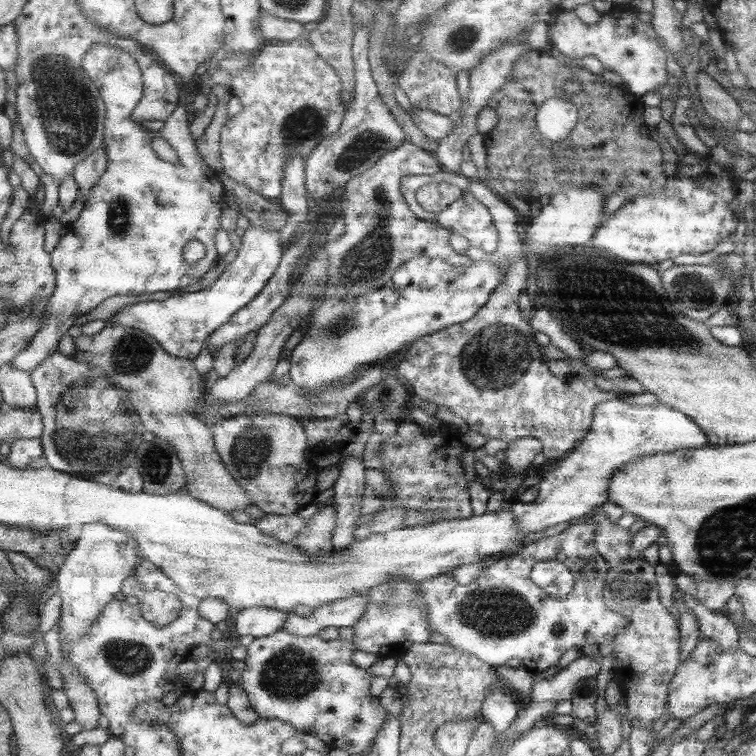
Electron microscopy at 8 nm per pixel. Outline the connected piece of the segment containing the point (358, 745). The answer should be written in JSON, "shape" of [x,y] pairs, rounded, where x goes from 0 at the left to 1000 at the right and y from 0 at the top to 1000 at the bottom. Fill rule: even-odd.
{"shape":[[[373,832],[353,843],[339,844],[329,854],[327,882],[320,893],[320,907],[329,918],[332,931],[349,951],[386,958],[397,970],[419,974],[437,989],[452,989],[462,996],[484,999],[503,976],[512,959],[515,939],[495,922],[492,910],[497,893],[492,886],[474,884],[468,865],[475,856],[468,848],[429,847],[423,840],[402,843]]]}

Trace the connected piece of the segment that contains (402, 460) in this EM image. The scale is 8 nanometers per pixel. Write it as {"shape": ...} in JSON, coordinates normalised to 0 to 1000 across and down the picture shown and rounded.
{"shape":[[[587,561],[578,569],[562,570],[560,567],[556,577],[548,578],[544,582],[532,581],[525,574],[513,581],[497,569],[491,571],[488,582],[484,587],[484,594],[480,598],[483,614],[487,620],[499,620],[511,623],[516,627],[517,646],[522,648],[522,660],[517,663],[513,660],[509,664],[509,671],[493,680],[489,690],[491,704],[497,706],[504,704],[511,706],[528,698],[534,698],[538,694],[537,679],[545,675],[553,677],[565,677],[566,680],[581,680],[583,687],[598,688],[604,685],[619,685],[624,681],[622,671],[622,655],[619,653],[619,639],[615,631],[614,619],[611,618],[611,601],[620,590],[612,581],[610,567],[597,567],[593,562]]]}

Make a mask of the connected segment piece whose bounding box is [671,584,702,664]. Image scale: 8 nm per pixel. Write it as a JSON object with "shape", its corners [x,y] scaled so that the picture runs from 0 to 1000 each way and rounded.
{"shape":[[[892,772],[892,782],[889,784],[889,802],[897,804],[898,817],[898,840],[901,847],[899,853],[899,878],[910,870],[915,860],[927,845],[927,833],[923,828],[923,821],[917,813],[915,806],[911,806],[902,795],[901,786],[903,783]]]}

